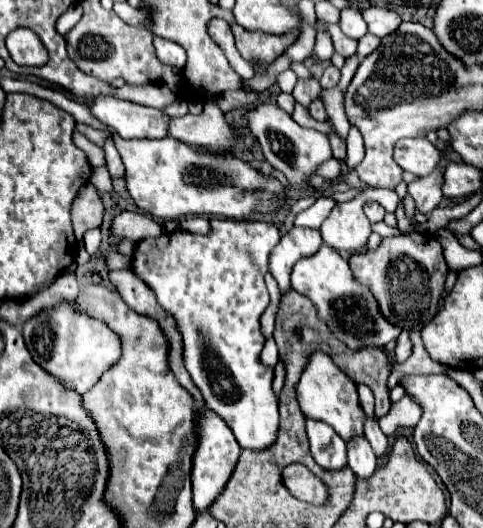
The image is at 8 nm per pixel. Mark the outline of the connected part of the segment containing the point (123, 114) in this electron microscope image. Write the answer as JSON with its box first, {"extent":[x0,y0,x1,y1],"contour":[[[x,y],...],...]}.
{"extent":[89,97,171,139],"contour":[[[97,97],[89,109],[101,123],[113,127],[123,139],[163,139],[169,135],[167,121],[171,117],[161,109],[143,107],[115,97]]]}

